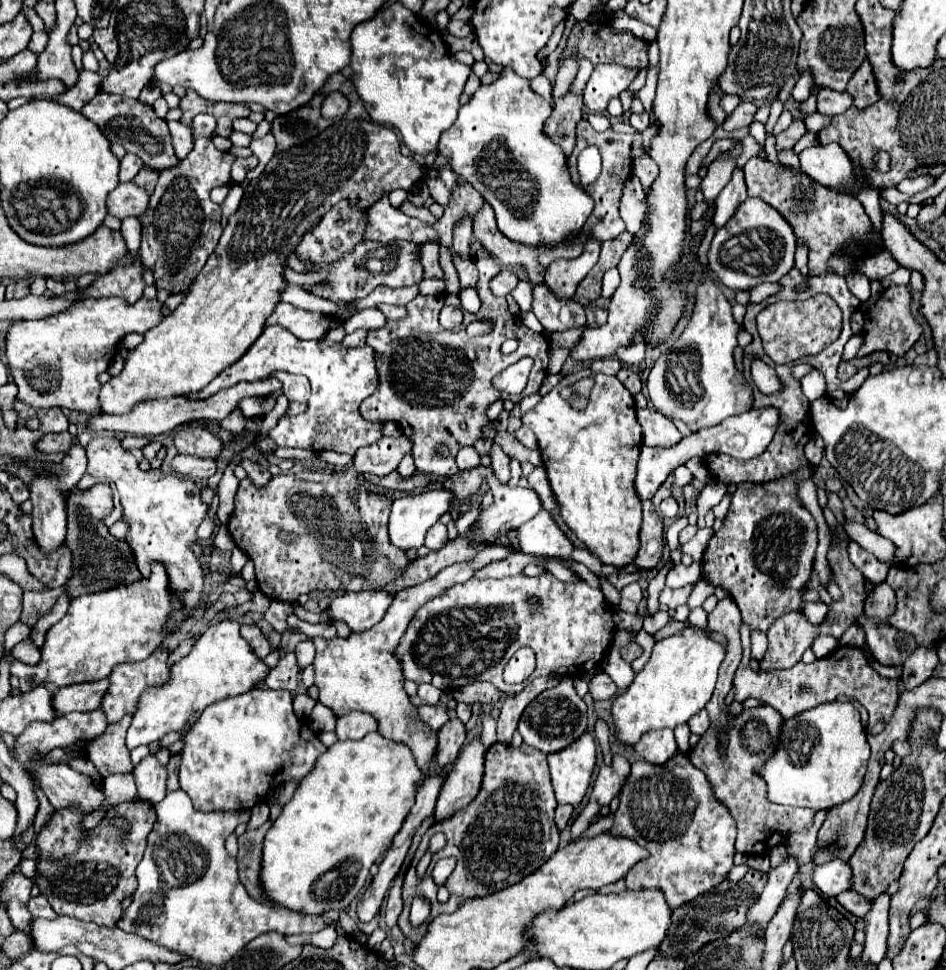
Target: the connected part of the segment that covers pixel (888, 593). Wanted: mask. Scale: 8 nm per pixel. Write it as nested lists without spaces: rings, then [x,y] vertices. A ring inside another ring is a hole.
[[[887,582],[875,584],[865,600],[865,614],[887,620],[895,610],[895,592]]]

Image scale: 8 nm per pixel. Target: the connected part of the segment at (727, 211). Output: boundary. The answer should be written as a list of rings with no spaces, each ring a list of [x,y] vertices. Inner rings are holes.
[[[737,168],[733,172],[733,178],[731,182],[721,190],[721,194],[717,196],[717,202],[715,202],[715,214],[713,214],[713,224],[715,228],[723,228],[729,218],[735,214],[735,210],[739,208],[741,202],[747,200],[747,188],[745,188],[745,180],[743,180],[743,170]]]

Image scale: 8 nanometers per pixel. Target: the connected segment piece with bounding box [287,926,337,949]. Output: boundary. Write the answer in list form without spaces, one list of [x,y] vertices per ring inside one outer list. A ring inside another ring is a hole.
[[[327,926],[323,930],[313,934],[287,935],[287,942],[291,944],[313,944],[323,949],[331,948],[337,939],[334,927]]]

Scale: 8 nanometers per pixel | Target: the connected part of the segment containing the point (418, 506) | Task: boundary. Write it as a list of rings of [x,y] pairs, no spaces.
[[[443,488],[395,500],[389,516],[389,542],[399,550],[421,548],[427,528],[449,512],[451,502],[453,494]]]

